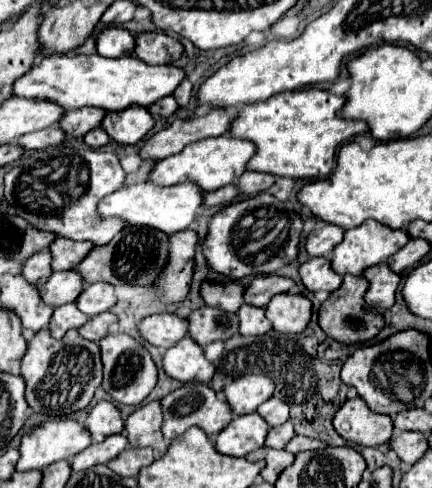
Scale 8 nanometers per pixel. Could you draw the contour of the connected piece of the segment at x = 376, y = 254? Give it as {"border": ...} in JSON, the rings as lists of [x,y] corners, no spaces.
{"border":[[[366,220],[364,224],[344,232],[344,240],[334,248],[334,254],[332,254],[332,270],[340,276],[344,276],[344,274],[360,276],[364,272],[364,268],[388,260],[388,256],[398,252],[408,240],[410,238],[408,238],[406,230],[392,230],[376,220]]]}

